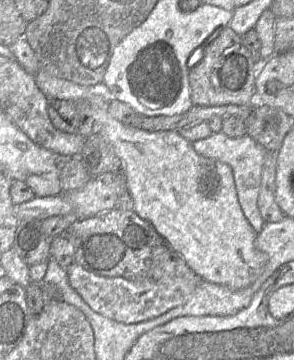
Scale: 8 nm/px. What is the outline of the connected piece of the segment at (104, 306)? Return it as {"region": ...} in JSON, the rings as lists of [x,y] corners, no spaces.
{"region":[[[75,262],[65,270],[70,286],[93,311],[113,321],[131,324],[153,319],[184,304],[203,281],[193,272],[183,277],[160,280],[152,278],[129,280],[121,277],[106,277],[89,272]]]}

